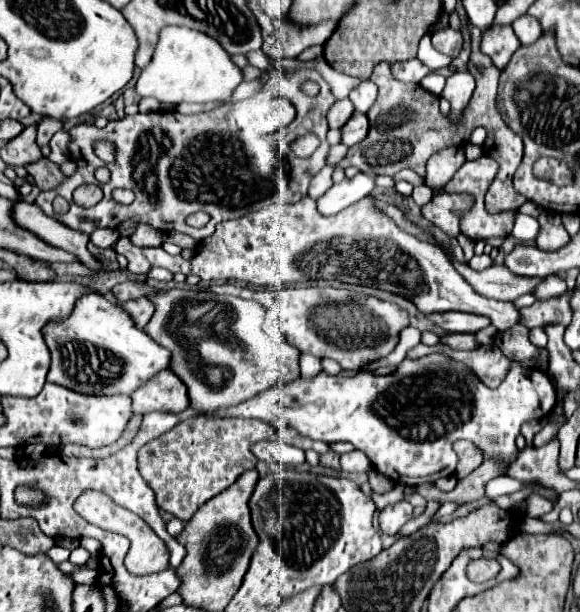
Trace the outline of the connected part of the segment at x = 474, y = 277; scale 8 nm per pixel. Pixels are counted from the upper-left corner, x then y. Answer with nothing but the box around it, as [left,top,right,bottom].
[453,259,543,301]

